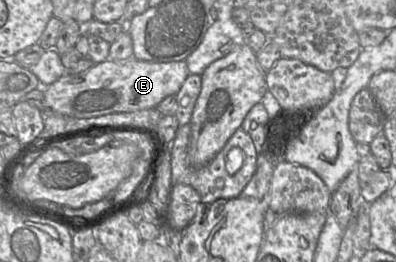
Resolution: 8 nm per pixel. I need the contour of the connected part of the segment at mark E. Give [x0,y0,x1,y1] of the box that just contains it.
[45,57,189,118]

